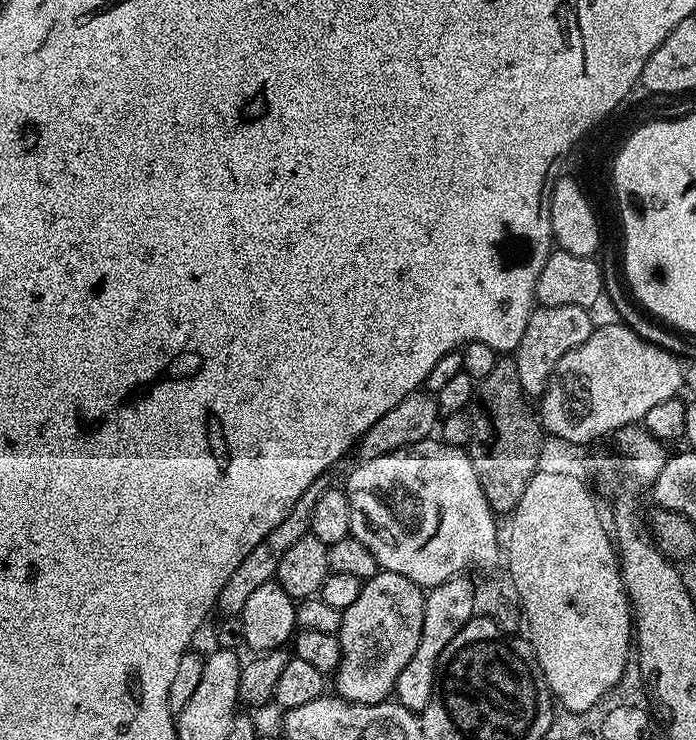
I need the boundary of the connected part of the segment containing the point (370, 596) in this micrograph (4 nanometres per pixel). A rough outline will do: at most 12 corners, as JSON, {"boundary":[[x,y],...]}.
{"boundary":[[377,571],[342,612],[335,695],[383,704],[418,650],[426,592]]}

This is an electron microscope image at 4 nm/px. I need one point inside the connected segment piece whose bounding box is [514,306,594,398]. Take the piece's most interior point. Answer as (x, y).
(551, 332)

